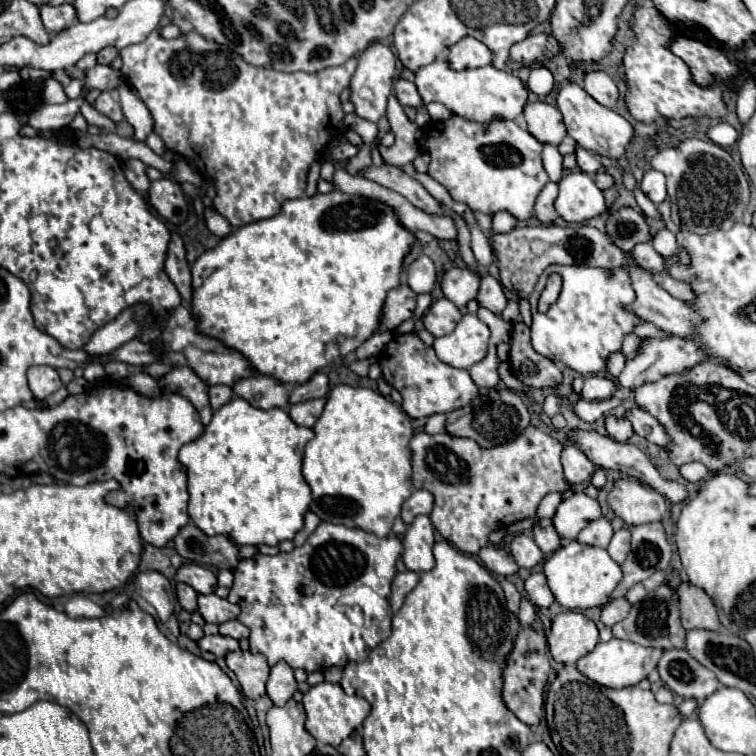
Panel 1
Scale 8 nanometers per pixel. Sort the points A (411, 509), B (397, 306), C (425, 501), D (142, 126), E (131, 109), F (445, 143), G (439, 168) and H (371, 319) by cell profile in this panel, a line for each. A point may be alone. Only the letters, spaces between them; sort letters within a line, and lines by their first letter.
A C
B
D E
F G
H

